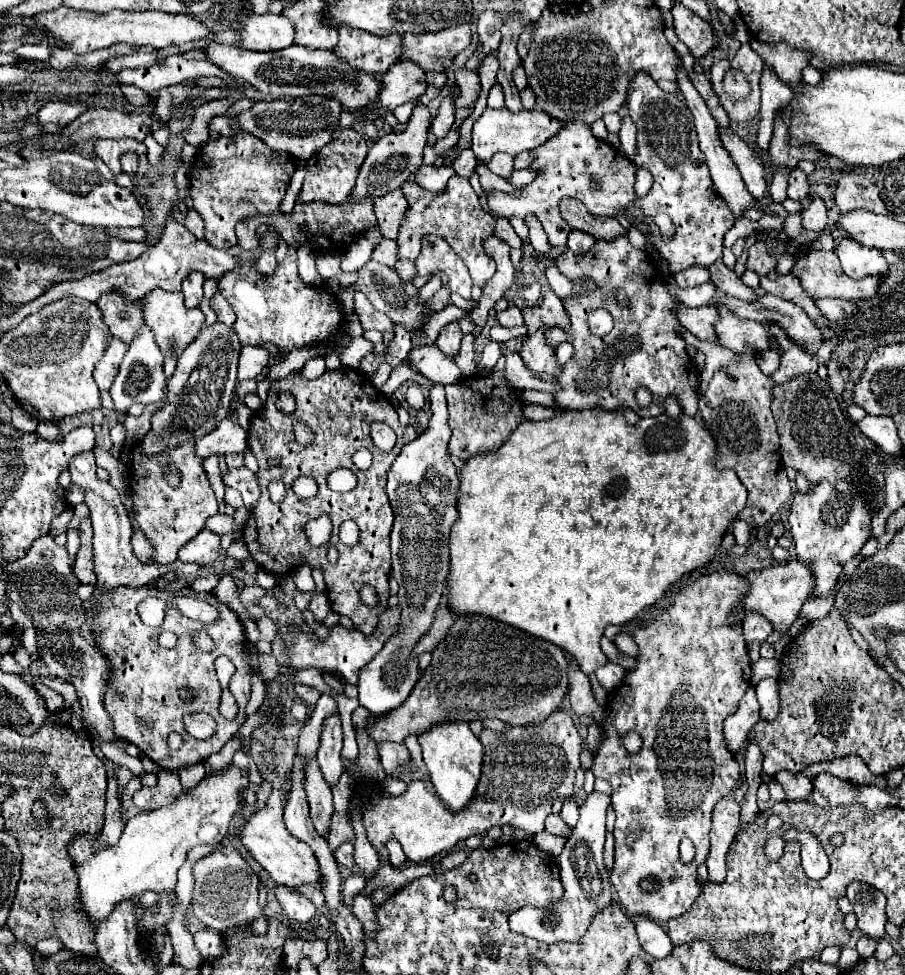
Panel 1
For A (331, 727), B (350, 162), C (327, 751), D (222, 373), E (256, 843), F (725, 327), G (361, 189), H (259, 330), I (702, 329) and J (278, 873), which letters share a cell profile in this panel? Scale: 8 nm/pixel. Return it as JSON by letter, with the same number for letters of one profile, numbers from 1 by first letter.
{"A":1,"B":2,"C":1,"D":3,"E":4,"F":5,"G":6,"H":7,"I":8,"J":4}

